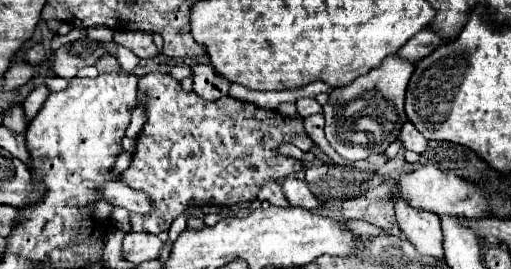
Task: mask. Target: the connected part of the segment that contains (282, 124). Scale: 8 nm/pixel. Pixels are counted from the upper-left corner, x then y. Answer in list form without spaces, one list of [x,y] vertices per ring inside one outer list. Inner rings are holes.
[[[152,71],[152,73],[146,73],[146,75],[140,77],[140,81],[138,81],[138,105],[144,107],[148,119],[146,119],[146,123],[144,123],[144,131],[142,131],[142,133],[138,135],[138,139],[136,139],[136,151],[134,151],[134,155],[132,155],[130,167],[122,173],[122,181],[124,181],[128,187],[136,189],[136,191],[148,193],[150,199],[152,199],[154,211],[146,213],[146,215],[142,215],[142,213],[130,213],[130,227],[132,227],[132,231],[146,231],[146,233],[158,235],[160,231],[166,231],[166,229],[172,225],[172,221],[174,221],[180,213],[184,213],[188,207],[202,207],[202,205],[238,205],[238,203],[244,203],[244,201],[254,201],[256,195],[258,195],[258,189],[260,189],[260,185],[262,185],[264,181],[268,181],[268,179],[278,181],[278,179],[288,177],[290,173],[302,169],[302,163],[300,163],[298,159],[288,159],[288,157],[282,157],[282,155],[276,153],[276,145],[278,145],[278,143],[282,143],[282,141],[292,141],[292,143],[294,143],[296,147],[300,147],[302,151],[310,151],[310,149],[314,147],[312,139],[304,133],[302,117],[300,117],[300,115],[298,115],[298,117],[284,117],[284,115],[280,115],[278,111],[268,111],[268,109],[262,109],[262,107],[256,107],[256,105],[252,105],[252,103],[244,103],[244,101],[232,99],[232,97],[222,97],[222,99],[216,99],[216,101],[208,101],[208,99],[204,99],[204,97],[200,97],[200,95],[196,95],[196,93],[186,93],[186,91],[180,87],[180,81],[176,81],[172,75],[160,73],[160,71]]]

